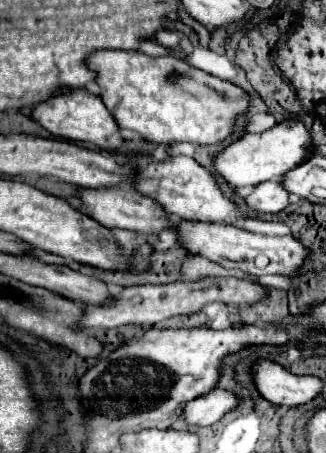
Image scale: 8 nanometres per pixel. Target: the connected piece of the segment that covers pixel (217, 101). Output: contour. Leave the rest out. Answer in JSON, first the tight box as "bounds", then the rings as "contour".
{"bounds":[88,51,250,145],"contour":[[[98,51],[88,57],[88,67],[98,73],[96,83],[102,87],[104,105],[112,111],[114,119],[120,123],[122,129],[130,129],[142,135],[142,139],[160,143],[160,145],[174,145],[174,143],[194,143],[194,145],[220,145],[228,139],[240,115],[250,109],[250,95],[236,87],[234,83],[222,81],[206,71],[190,67],[184,59],[166,55],[166,57],[148,57],[136,51]]]}

